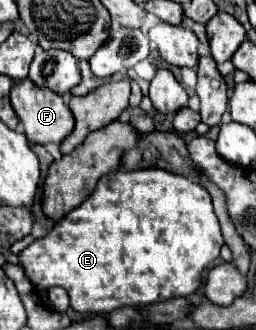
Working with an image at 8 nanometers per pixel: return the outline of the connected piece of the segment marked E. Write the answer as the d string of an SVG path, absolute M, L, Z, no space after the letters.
M143 168L143 170L133 170L133 172L117 170L113 174L105 174L99 180L93 194L79 208L71 210L61 222L57 222L53 226L53 230L47 236L43 236L43 238L35 240L33 244L29 244L23 252L19 252L17 258L19 258L27 278L37 290L42 291L51 288L51 286L61 286L61 288L67 290L73 310L107 314L107 312L111 312L115 308L123 308L123 306L145 306L145 304L153 304L153 302L169 300L169 298L177 298L177 296L191 296L201 286L203 272L219 258L219 250L221 250L223 244L225 242L223 242L223 236L221 236L219 220L217 220L217 216L213 212L213 200L211 200L209 192L201 184L191 182L189 178L179 176L179 174L159 170L159 168Z

